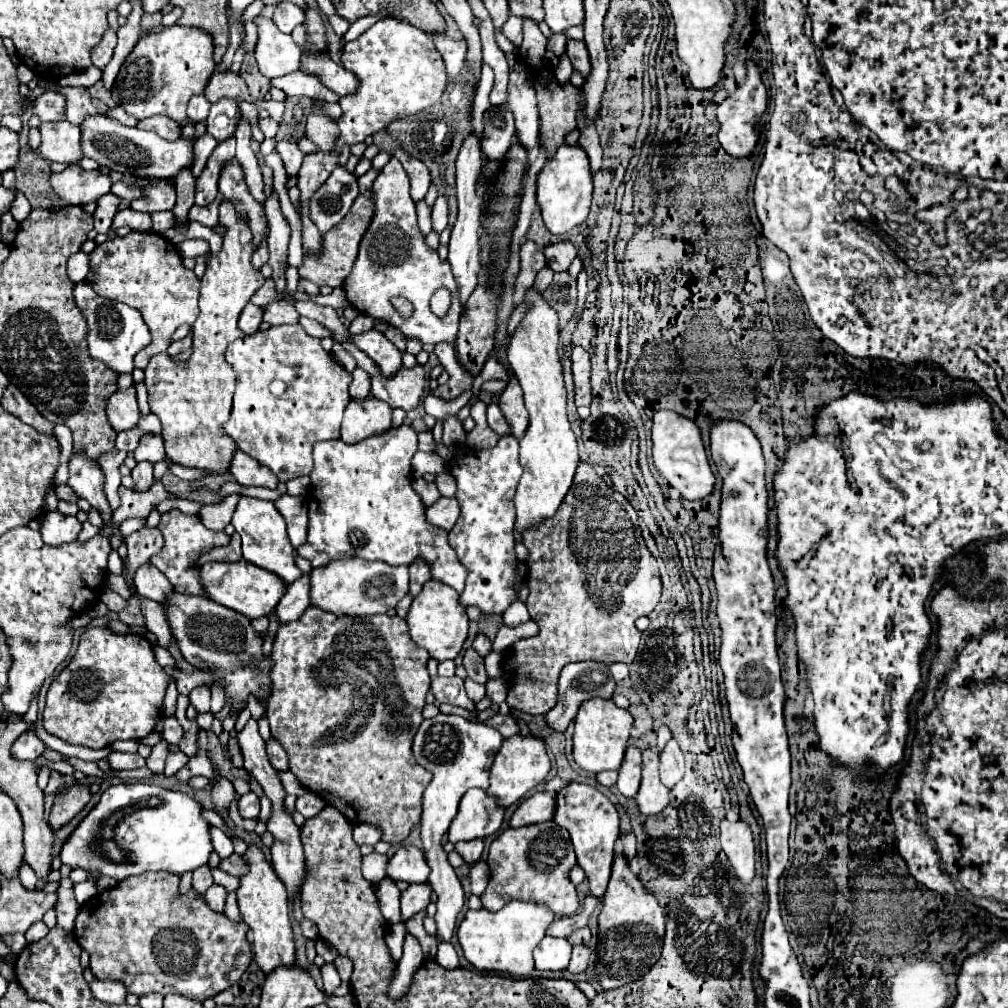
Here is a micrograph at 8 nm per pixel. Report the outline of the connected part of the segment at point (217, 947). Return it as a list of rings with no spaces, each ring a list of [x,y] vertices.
[[[146,872],[134,878],[126,878],[122,880],[116,888],[106,890],[102,894],[98,894],[96,898],[88,900],[86,904],[80,906],[80,912],[76,916],[76,924],[74,924],[74,936],[78,940],[78,944],[82,946],[82,950],[86,950],[90,954],[90,970],[98,980],[120,980],[128,986],[128,992],[144,996],[150,992],[160,992],[162,996],[166,994],[182,994],[188,996],[190,1000],[198,1000],[204,1002],[206,998],[214,998],[218,992],[230,988],[232,984],[236,984],[240,980],[240,976],[244,974],[244,970],[248,968],[250,960],[252,960],[252,952],[250,952],[250,944],[246,940],[246,932],[248,926],[244,922],[232,922],[228,920],[222,912],[214,912],[210,910],[210,906],[206,906],[202,894],[198,894],[194,888],[190,888],[186,894],[178,892],[180,888],[180,876],[178,874],[166,874],[166,872]]]

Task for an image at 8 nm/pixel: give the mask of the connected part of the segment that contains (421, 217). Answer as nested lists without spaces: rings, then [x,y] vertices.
[[[418,202],[416,210],[418,210],[418,228],[422,230],[422,236],[426,236],[432,230],[432,224],[430,224],[430,212],[432,210],[424,202]]]

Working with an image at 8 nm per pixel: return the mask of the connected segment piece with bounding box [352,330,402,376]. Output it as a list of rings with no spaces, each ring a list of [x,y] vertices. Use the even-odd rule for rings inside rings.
[[[368,330],[364,334],[352,336],[352,340],[358,344],[360,350],[364,350],[382,368],[382,374],[390,376],[402,366],[400,350],[384,334],[376,330]]]

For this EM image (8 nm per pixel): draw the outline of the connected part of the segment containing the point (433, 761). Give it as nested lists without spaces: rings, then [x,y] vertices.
[[[438,714],[430,720],[422,720],[412,752],[420,766],[424,766],[428,772],[434,774],[432,782],[428,784],[424,796],[422,796],[422,818],[420,818],[420,832],[424,842],[424,854],[426,862],[432,868],[428,882],[432,884],[436,896],[438,896],[438,912],[436,912],[436,924],[438,924],[438,936],[440,940],[450,940],[456,926],[456,916],[464,906],[464,890],[460,886],[460,880],[454,872],[454,868],[446,860],[446,852],[442,850],[442,836],[448,832],[450,822],[454,820],[458,812],[460,798],[466,794],[466,790],[478,786],[488,788],[488,776],[494,762],[494,756],[502,744],[502,736],[498,730],[484,726],[480,722],[470,722],[462,716],[446,716]]]

